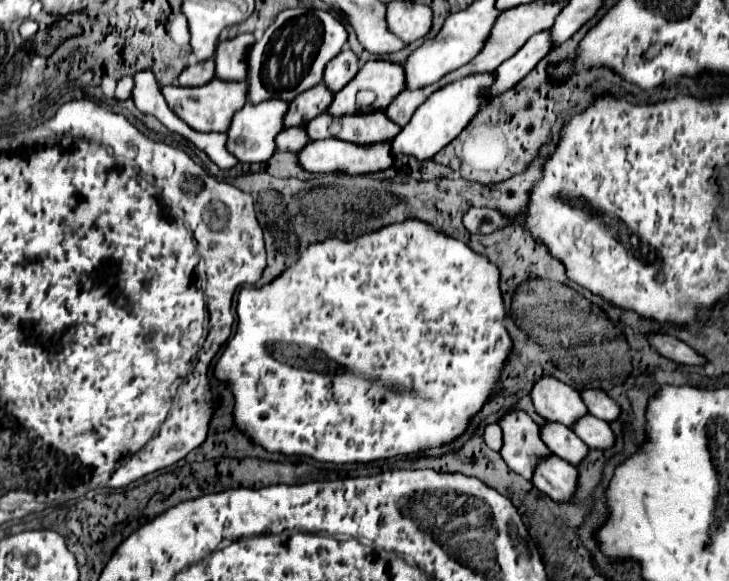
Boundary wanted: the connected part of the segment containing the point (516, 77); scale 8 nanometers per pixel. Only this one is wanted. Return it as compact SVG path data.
M550 28L534 34L510 60L498 66L496 70L498 76L496 76L496 84L492 86L492 94L498 96L508 88L512 88L514 84L518 84L552 48L554 44L552 44Z

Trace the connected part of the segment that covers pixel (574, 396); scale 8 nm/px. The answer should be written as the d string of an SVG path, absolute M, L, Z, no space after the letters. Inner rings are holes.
M542 376L530 396L536 412L548 422L560 422L572 428L580 416L588 414L580 392L560 380L552 380L550 376Z

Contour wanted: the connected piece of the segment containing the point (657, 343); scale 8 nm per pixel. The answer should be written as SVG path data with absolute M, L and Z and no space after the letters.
M652 334L648 336L648 340L652 342L652 346L666 358L678 362L678 364L690 364L690 366L704 366L708 360L704 356L700 356L698 352L694 352L688 344L680 342L678 338L672 336L664 336L664 334Z

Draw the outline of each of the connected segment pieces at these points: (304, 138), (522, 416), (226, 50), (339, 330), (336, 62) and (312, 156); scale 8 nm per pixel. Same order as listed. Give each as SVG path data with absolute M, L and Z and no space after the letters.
M304 126L296 128L286 128L276 136L276 146L278 150L290 150L290 152L300 152L308 144L308 132L304 132Z
M510 412L500 422L504 432L504 446L500 450L504 462L516 474L532 482L532 472L544 456L552 456L548 446L540 438L540 426L526 412Z
M240 34L232 40L220 42L216 50L216 78L220 80L246 80L248 76L248 50L256 42L254 34Z
M406 218L402 222L388 224L378 232L368 232L364 236L358 236L356 240L326 238L318 244L308 246L306 252L298 256L296 264L286 268L280 276L276 276L276 280L264 284L262 288L242 288L238 294L236 314L236 334L228 340L222 356L214 366L214 376L220 382L228 384L234 394L232 414L236 428L270 454L298 454L332 464L366 464L372 460L410 456L430 448L442 448L458 440L468 430L470 420L482 410L482 406L494 394L502 392L502 368L514 350L512 338L504 326L506 308L500 292L500 270L496 268L496 264L492 264L486 256L472 252L466 242L450 238L444 230L418 218Z
M344 46L344 50L328 62L324 72L324 84L332 88L332 92L342 90L358 72L358 56L350 50L350 46Z
M326 138L326 140L316 140L310 142L300 154L300 166L308 172L346 172L346 174L368 174L368 172L378 172L386 170L394 164L392 156L392 140L380 142L380 144L352 144L346 140L336 140L336 138Z

